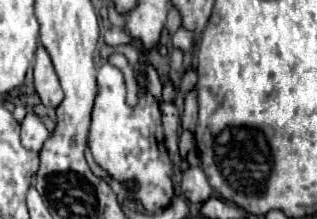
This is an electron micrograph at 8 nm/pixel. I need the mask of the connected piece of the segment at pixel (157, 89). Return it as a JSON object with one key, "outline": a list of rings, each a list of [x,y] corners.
{"outline":[[[145,60],[145,62],[147,62],[147,66],[149,66],[149,72],[147,72],[147,74],[149,74],[149,92],[161,102],[161,88],[163,88],[163,86],[161,86],[161,82],[159,82],[159,76],[157,76],[155,68],[149,64],[149,60]]]}

